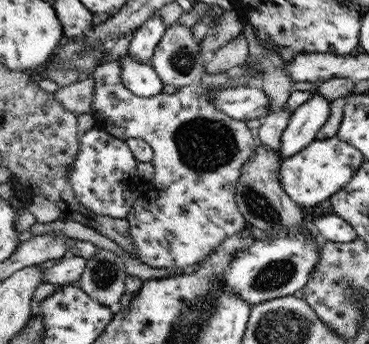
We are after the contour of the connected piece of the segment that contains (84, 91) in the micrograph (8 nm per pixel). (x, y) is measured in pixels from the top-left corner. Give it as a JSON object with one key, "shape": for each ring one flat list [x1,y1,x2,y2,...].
{"shape":[[91,76,71,85,57,88,54,100,63,108,73,114,81,115,90,113,91,99,95,82]]}

